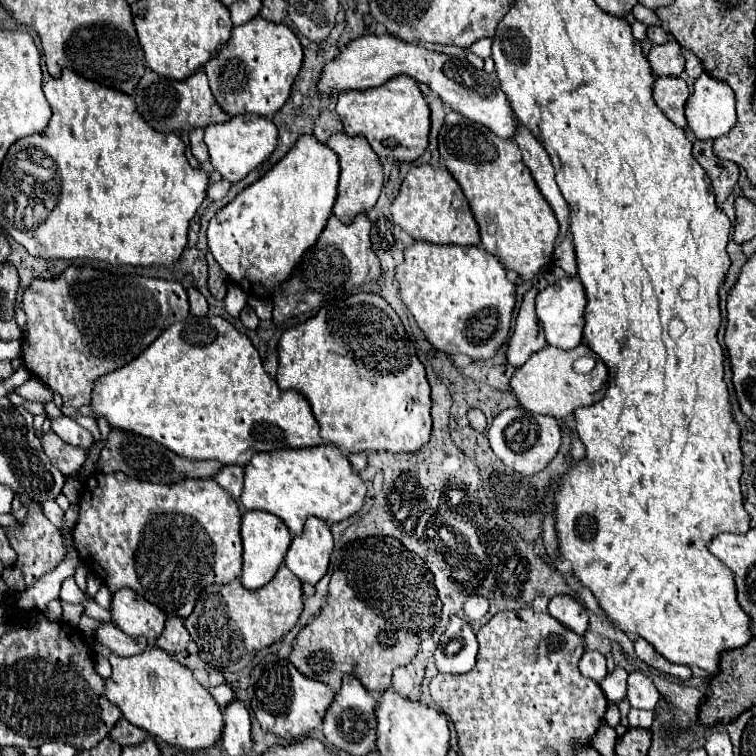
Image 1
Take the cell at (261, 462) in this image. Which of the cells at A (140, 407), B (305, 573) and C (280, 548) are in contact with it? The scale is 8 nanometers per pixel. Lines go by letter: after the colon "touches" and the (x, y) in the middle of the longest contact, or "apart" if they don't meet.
A: touches (282, 449)
B: touches (310, 516)
C: touches (272, 514)

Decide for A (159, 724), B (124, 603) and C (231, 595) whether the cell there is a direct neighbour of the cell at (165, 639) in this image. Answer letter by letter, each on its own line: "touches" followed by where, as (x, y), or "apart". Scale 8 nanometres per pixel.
A: touches (163, 650)
B: touches (161, 631)
C: touches (187, 629)

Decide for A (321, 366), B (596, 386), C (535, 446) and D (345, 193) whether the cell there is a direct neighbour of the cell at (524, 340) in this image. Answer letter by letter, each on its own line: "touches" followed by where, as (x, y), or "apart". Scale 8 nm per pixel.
A: apart
B: touches (531, 355)
C: apart
D: apart

